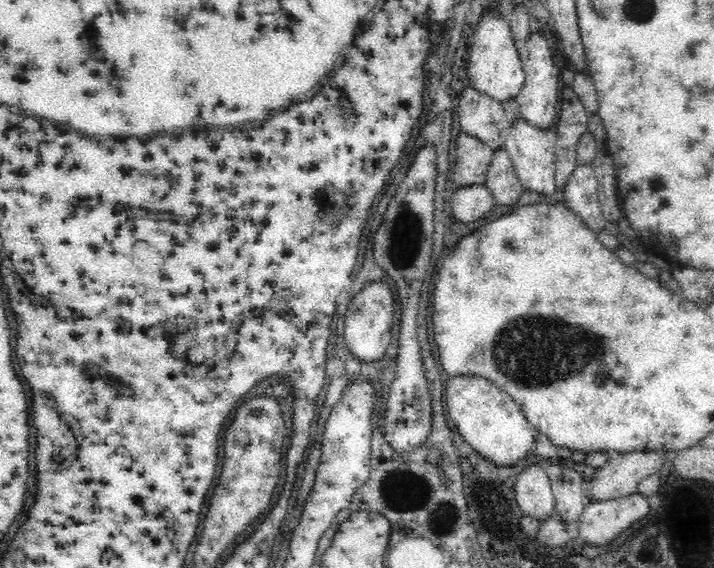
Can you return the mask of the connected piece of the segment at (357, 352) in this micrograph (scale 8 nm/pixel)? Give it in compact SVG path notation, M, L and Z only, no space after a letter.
M378 281L364 286L358 296L350 302L346 310L346 342L352 356L358 364L366 364L381 360L392 340L392 312L394 312L394 298L386 282Z

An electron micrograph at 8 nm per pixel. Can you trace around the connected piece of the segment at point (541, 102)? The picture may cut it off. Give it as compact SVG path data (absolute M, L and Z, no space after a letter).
M532 32L526 42L517 45L525 70L525 82L522 90L515 96L519 104L519 116L527 120L532 127L548 129L556 118L558 106L558 84L560 84L560 70L552 60L552 50L548 40L542 33Z

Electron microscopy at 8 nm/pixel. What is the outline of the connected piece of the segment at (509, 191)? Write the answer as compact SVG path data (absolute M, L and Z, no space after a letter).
M505 146L496 149L490 162L485 185L496 205L516 203L525 189L515 173L515 167Z

